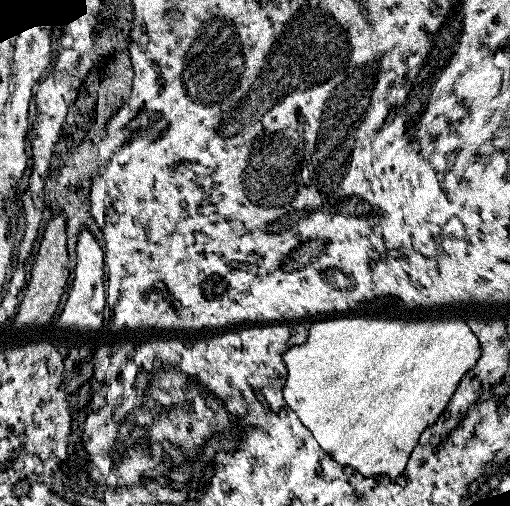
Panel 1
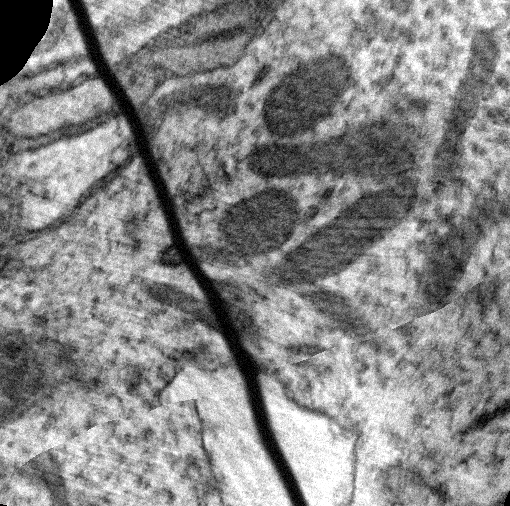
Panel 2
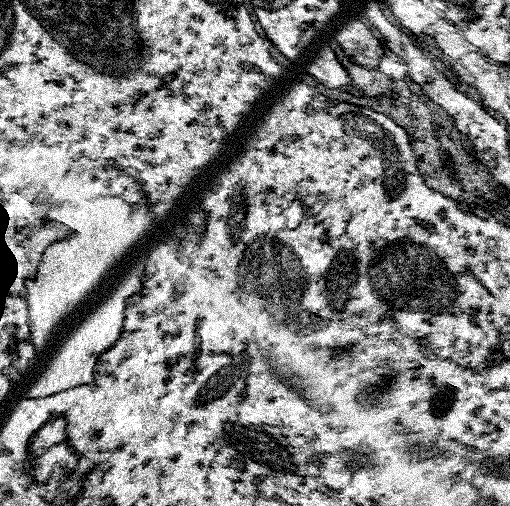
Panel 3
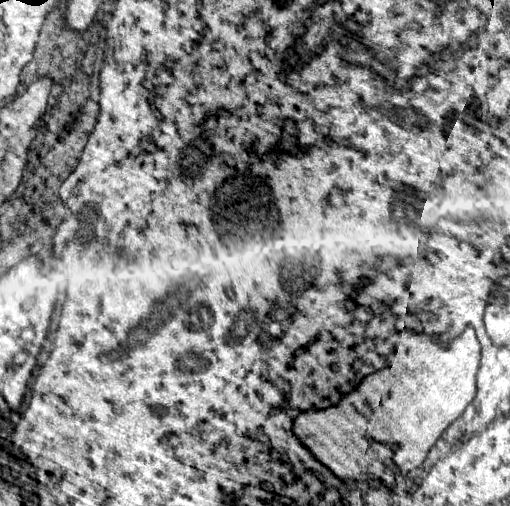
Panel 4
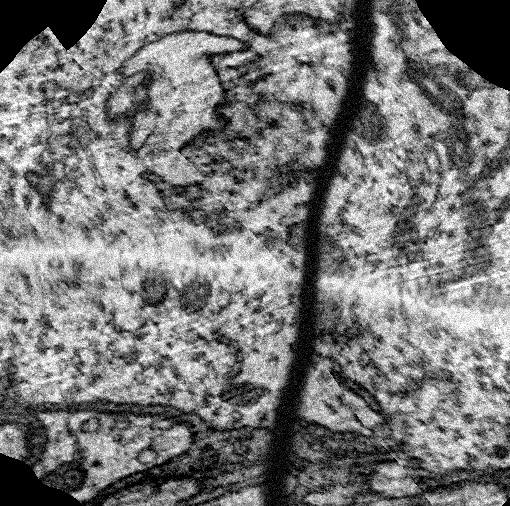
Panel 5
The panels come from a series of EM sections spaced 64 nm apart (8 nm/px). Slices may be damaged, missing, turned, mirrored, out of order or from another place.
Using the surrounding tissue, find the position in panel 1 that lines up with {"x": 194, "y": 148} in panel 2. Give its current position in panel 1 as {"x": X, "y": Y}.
{"x": 160, "y": 173}

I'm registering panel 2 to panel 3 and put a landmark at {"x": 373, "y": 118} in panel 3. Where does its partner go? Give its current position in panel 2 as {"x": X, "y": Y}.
{"x": 146, "y": 108}

